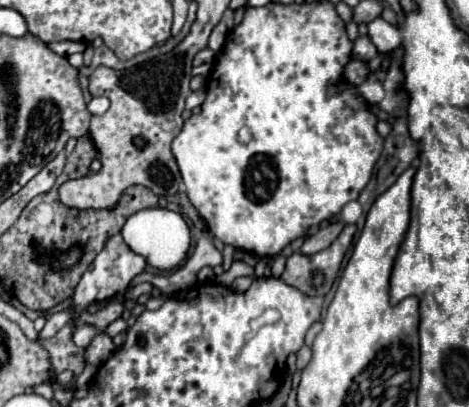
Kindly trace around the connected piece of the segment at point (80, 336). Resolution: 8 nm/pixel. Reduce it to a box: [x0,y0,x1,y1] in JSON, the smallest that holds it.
[73,325,97,349]

